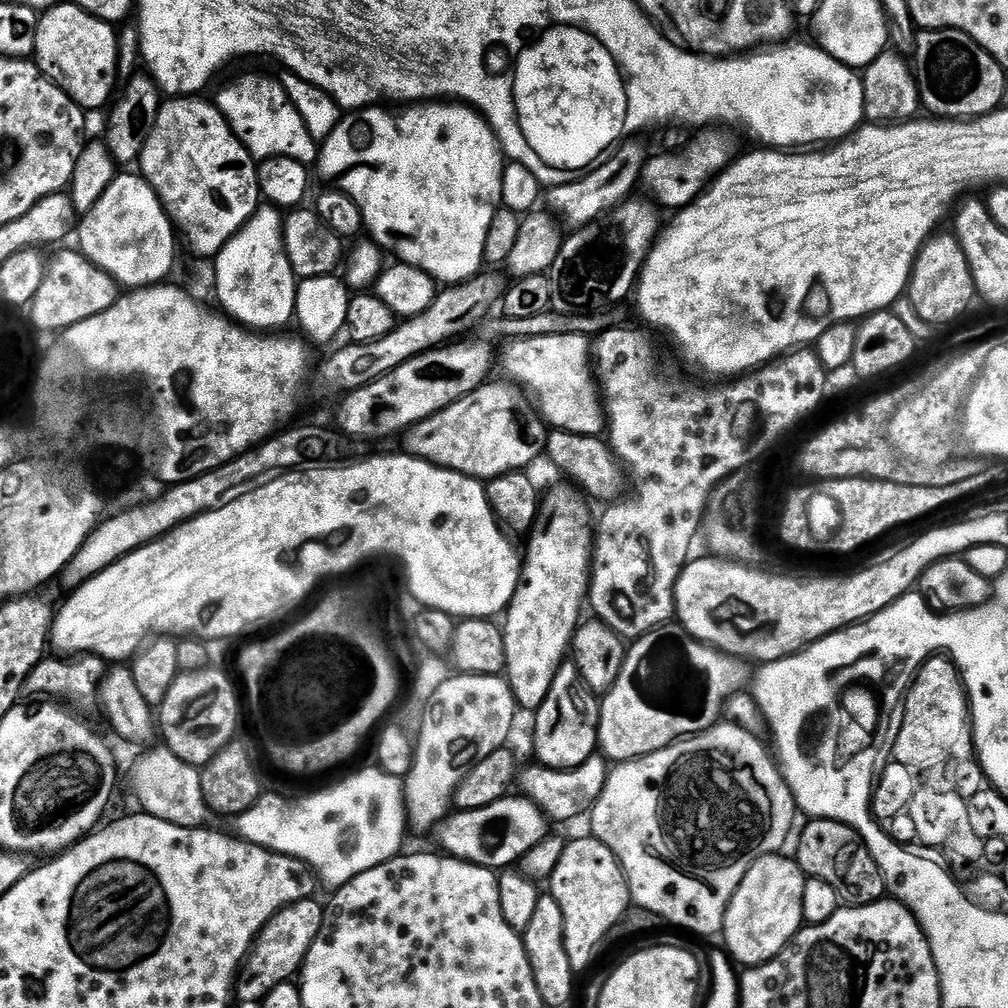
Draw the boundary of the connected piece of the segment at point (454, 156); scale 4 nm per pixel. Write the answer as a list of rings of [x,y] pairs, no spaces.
[[[416,102],[411,106],[404,106],[401,112],[391,112],[391,107],[388,106],[373,106],[371,108],[363,109],[359,114],[348,114],[345,115],[338,122],[338,126],[334,126],[334,130],[326,139],[319,145],[318,148],[318,159],[314,165],[315,171],[320,171],[320,176],[324,180],[329,180],[329,185],[335,186],[339,191],[344,192],[353,202],[358,206],[358,210],[362,210],[362,218],[364,219],[364,227],[367,235],[371,239],[375,240],[381,248],[384,249],[385,253],[391,254],[392,252],[396,255],[395,259],[402,264],[409,264],[414,266],[418,270],[422,270],[426,274],[430,274],[432,279],[439,282],[444,286],[451,286],[453,284],[463,284],[466,280],[471,280],[473,276],[481,275],[482,269],[485,267],[484,262],[484,251],[486,250],[486,230],[490,230],[490,222],[494,222],[494,214],[502,206],[502,178],[504,177],[504,170],[506,167],[506,157],[501,149],[500,141],[497,140],[496,136],[492,133],[492,128],[488,125],[488,121],[476,111],[475,108],[463,103],[463,102]]]

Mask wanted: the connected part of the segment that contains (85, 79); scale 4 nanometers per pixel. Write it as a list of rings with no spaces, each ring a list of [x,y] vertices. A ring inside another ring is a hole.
[[[62,2],[57,8],[49,8],[41,15],[34,60],[49,80],[85,110],[100,108],[104,103],[107,105],[117,91],[117,29],[86,14],[86,10],[79,8],[75,2]]]

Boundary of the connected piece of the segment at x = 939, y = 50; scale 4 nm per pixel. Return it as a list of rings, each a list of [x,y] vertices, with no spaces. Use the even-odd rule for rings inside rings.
[[[934,28],[915,33],[914,75],[920,102],[936,118],[987,116],[1002,105],[1006,70],[978,42],[953,28]]]

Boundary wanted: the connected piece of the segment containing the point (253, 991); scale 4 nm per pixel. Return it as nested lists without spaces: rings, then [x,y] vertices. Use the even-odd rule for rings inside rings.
[[[305,898],[286,906],[268,920],[236,973],[234,996],[237,1001],[240,999],[244,1004],[263,1001],[274,986],[289,983],[299,973],[314,938],[320,933],[324,910],[325,905],[319,904],[316,898]]]

